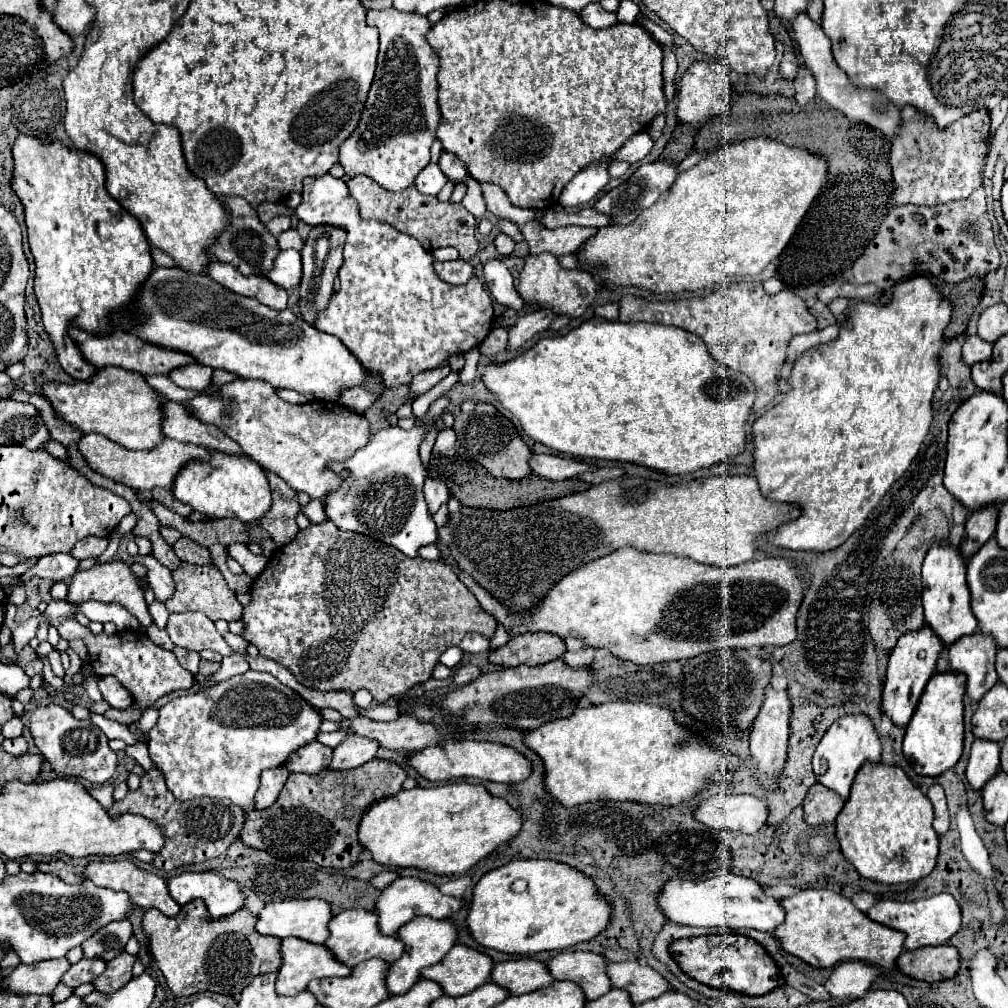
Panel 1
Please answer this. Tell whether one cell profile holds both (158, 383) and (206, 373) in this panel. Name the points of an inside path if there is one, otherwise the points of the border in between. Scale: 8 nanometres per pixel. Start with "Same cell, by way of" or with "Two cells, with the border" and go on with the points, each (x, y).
Two cells, with the border (168, 375), (168, 378), (174, 384), (176, 384), (176, 386), (179, 386), (180, 388), (186, 390), (196, 391), (199, 393)

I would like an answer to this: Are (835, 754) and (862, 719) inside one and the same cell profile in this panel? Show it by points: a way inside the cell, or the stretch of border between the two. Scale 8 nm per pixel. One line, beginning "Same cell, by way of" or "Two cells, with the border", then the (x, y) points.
Same cell, by way of (852, 736)

